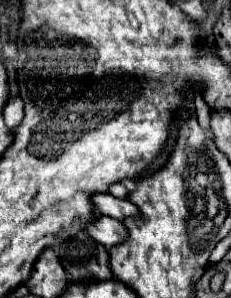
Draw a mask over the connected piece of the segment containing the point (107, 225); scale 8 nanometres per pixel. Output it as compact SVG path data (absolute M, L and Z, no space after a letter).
M98 216L96 220L92 220L88 226L86 226L86 232L100 244L104 244L106 248L112 248L120 242L126 240L126 234L128 230L124 228L124 224L116 218L110 218L110 216Z

